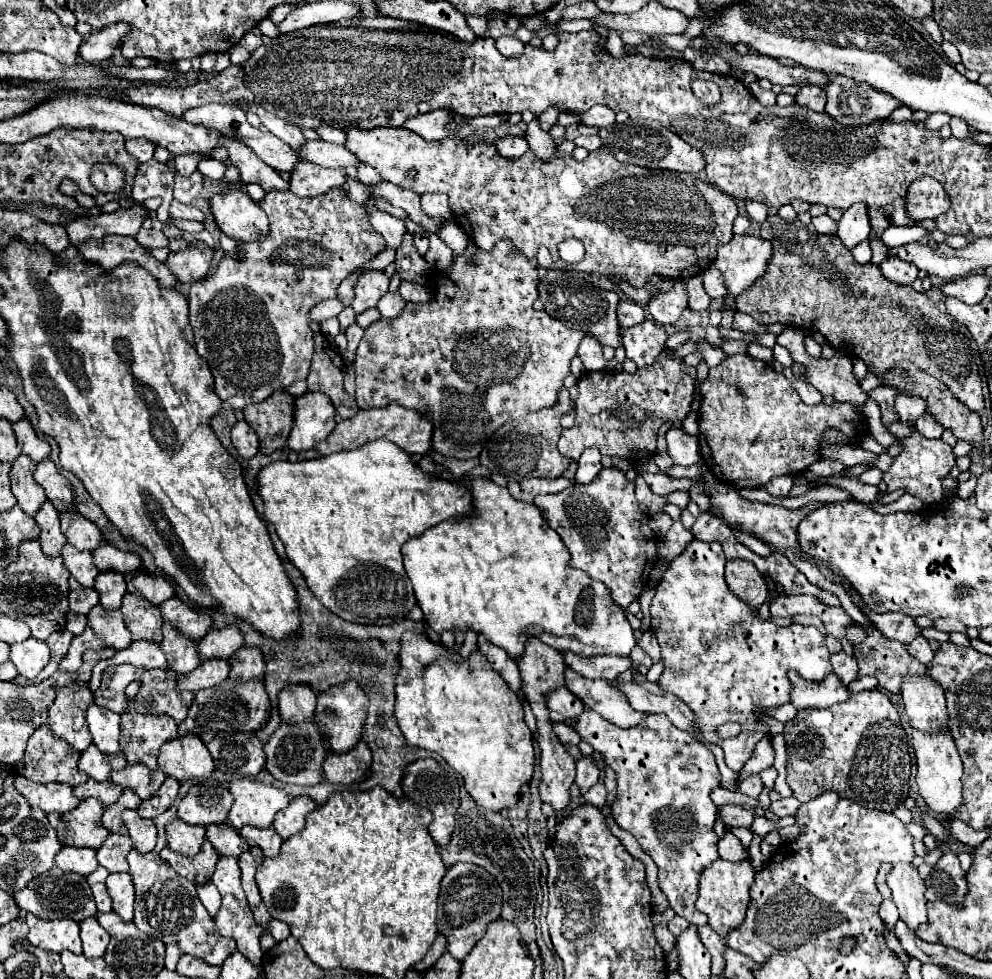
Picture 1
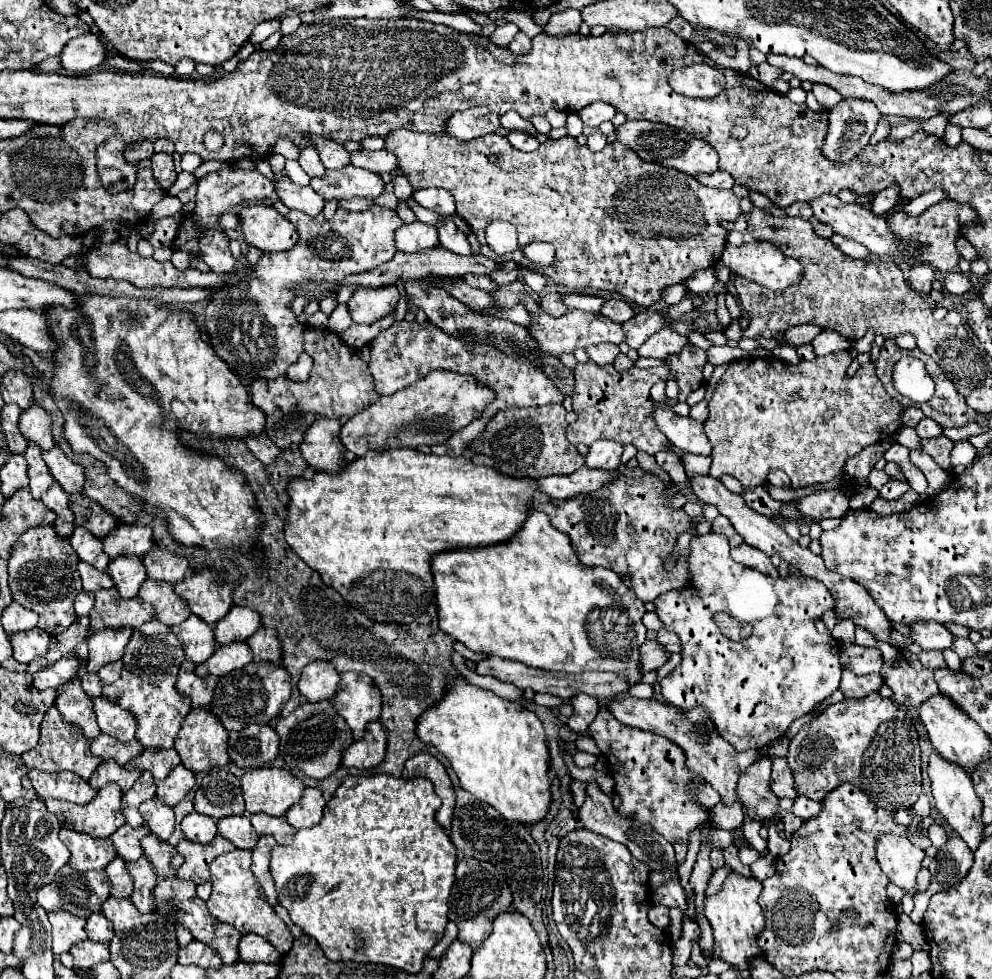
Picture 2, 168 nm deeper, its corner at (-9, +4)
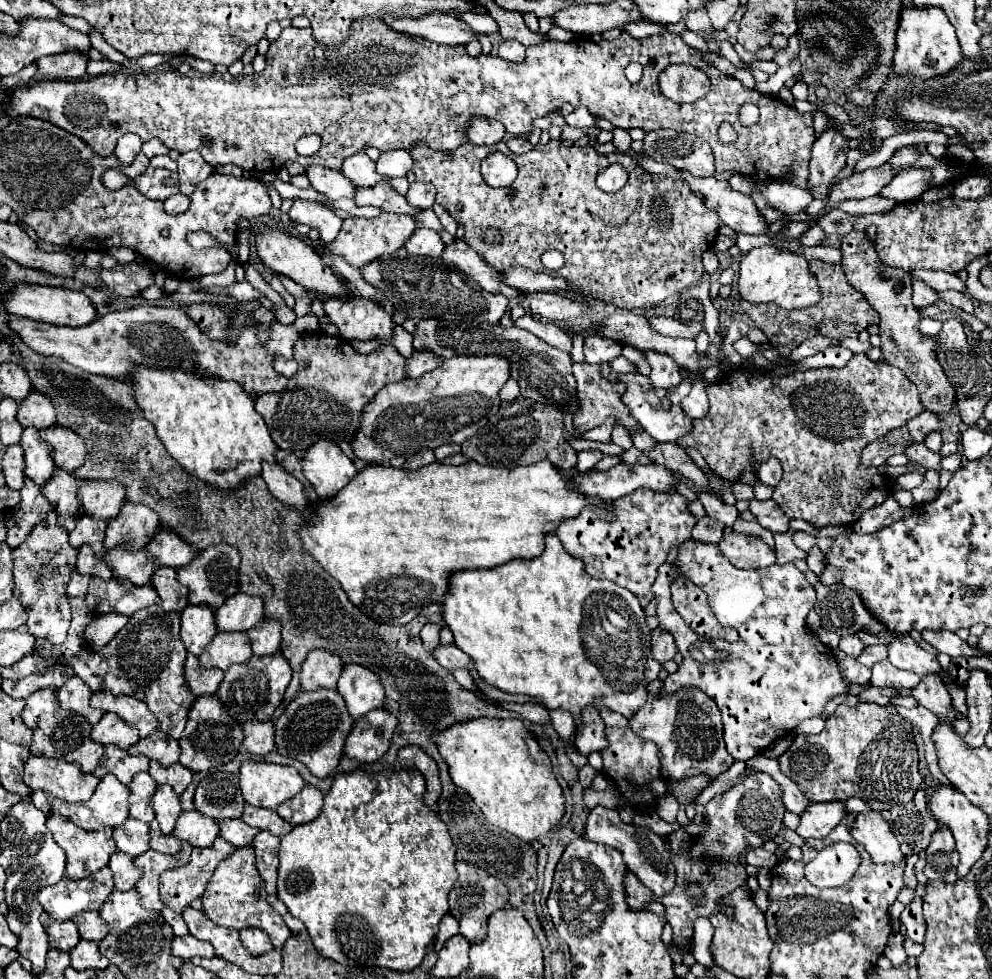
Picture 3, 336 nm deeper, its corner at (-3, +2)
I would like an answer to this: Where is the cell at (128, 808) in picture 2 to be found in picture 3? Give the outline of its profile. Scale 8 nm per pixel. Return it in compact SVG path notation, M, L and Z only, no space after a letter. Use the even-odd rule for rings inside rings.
M139 772L131 780L129 788L131 788L131 796L129 796L131 816L149 824L155 818L151 810L151 794L155 794L157 782L149 776L149 772Z

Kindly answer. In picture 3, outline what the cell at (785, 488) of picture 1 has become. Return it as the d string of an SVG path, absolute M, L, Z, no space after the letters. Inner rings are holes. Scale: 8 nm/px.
M767 458L759 464L759 478L767 486L775 486L781 480L781 464L777 458Z

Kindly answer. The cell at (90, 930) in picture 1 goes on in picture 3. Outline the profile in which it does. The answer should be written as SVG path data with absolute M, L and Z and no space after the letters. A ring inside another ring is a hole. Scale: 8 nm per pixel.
M83 912L73 918L73 922L79 928L79 934L83 940L93 940L99 942L109 934L109 928L105 920L99 916L99 912Z

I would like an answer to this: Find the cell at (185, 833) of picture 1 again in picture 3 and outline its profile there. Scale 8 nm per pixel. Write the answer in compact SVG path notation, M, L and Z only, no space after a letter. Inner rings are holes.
M197 810L183 812L175 824L175 830L173 830L175 838L185 840L191 846L199 846L199 848L211 846L211 842L215 840L217 834L219 834L217 822L199 814Z

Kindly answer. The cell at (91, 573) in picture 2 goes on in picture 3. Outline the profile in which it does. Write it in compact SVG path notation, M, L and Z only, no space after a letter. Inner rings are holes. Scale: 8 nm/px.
M81 546L79 548L79 560L77 560L77 570L81 574L89 574L89 576L97 576L103 580L111 578L111 568L107 566L107 562L103 558L95 558L91 546Z

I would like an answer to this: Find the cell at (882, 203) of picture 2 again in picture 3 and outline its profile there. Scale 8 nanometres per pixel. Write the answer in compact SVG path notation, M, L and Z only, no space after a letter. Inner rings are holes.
M905 168L881 190L881 196L891 198L895 202L911 202L919 200L921 194L927 192L929 188L931 188L931 174L927 174L927 170Z

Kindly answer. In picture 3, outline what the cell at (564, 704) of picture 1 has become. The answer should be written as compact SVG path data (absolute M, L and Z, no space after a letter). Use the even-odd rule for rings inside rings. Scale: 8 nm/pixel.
M585 708L583 714L583 728L575 738L575 746L577 752L583 756L589 756L593 752L601 752L603 746L607 746L607 738L605 738L605 724L599 716L599 712L595 708Z

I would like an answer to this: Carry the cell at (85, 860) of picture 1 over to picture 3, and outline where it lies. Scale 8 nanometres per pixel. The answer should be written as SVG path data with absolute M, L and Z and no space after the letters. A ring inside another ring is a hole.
M53 814L47 818L47 828L53 832L55 842L67 852L67 876L73 880L87 878L95 870L107 866L109 856L117 850L111 838L111 826L83 830L69 818Z

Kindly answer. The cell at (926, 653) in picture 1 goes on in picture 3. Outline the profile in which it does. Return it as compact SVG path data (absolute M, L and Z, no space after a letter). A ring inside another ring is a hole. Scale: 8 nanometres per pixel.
M927 674L921 678L919 686L913 688L911 696L925 708L929 708L939 722L947 722L953 724L955 716L953 716L953 706L951 706L951 696L945 688L945 684L939 680L939 676L935 674Z

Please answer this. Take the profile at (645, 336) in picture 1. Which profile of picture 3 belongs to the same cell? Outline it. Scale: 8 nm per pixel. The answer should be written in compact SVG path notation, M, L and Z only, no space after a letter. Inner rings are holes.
M647 350L645 354L651 364L649 380L655 390L671 390L671 388L679 386L679 382L681 382L679 366L671 356L661 354L661 352L653 352L653 350Z

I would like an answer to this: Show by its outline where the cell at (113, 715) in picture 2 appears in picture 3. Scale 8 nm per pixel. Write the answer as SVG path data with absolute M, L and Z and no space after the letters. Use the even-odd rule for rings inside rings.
M95 692L91 696L91 706L105 710L105 712L115 712L125 722L135 724L141 738L149 736L159 726L157 718L151 714L151 710L147 710L147 704L133 696L125 696L125 694L113 696L109 692Z

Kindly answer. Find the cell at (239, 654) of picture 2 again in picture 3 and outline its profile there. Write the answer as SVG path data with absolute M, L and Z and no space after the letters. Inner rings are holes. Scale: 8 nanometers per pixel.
M219 632L199 656L203 668L221 668L223 672L231 664L243 664L253 656L251 642L245 632Z

